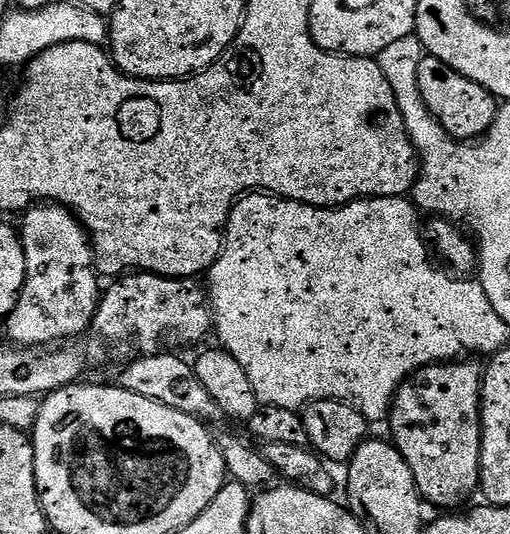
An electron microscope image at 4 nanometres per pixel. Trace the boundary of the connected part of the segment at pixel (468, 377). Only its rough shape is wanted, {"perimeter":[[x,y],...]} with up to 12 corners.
{"perimeter":[[483,370],[410,374],[390,441],[424,503],[479,490]]}

